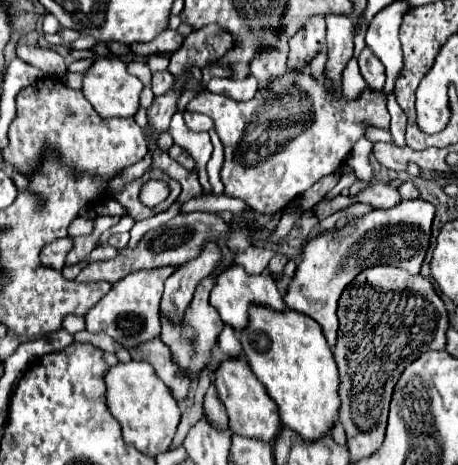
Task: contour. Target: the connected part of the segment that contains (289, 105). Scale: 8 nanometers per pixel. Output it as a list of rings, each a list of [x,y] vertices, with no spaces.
[[[309,61],[303,69],[287,69],[287,75],[279,75],[275,83],[257,91],[249,101],[233,101],[225,95],[203,91],[189,105],[187,111],[197,111],[213,119],[215,131],[225,147],[225,163],[221,169],[221,181],[225,195],[243,199],[255,213],[271,215],[285,209],[291,199],[307,191],[321,177],[335,173],[347,159],[351,147],[365,135],[369,125],[389,129],[387,97],[381,91],[365,89],[357,99],[347,101],[343,95],[335,95],[335,87],[329,81],[315,79],[309,73]]]

